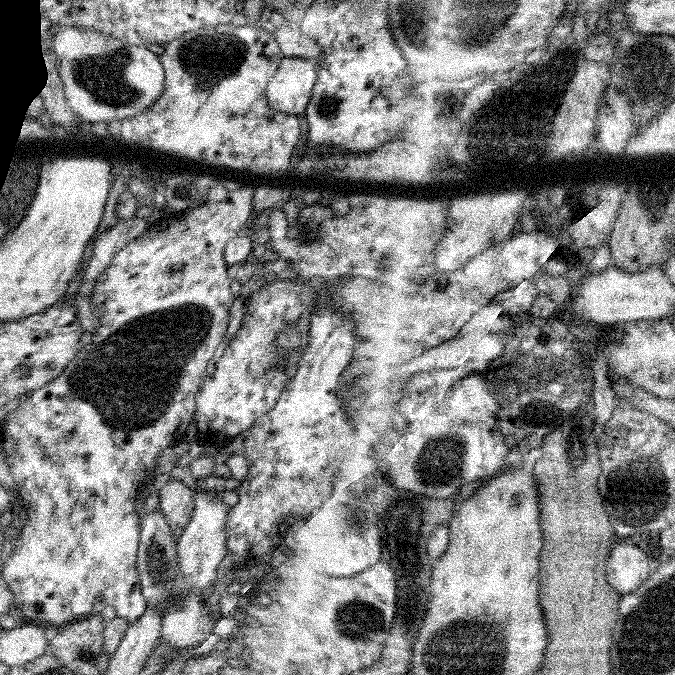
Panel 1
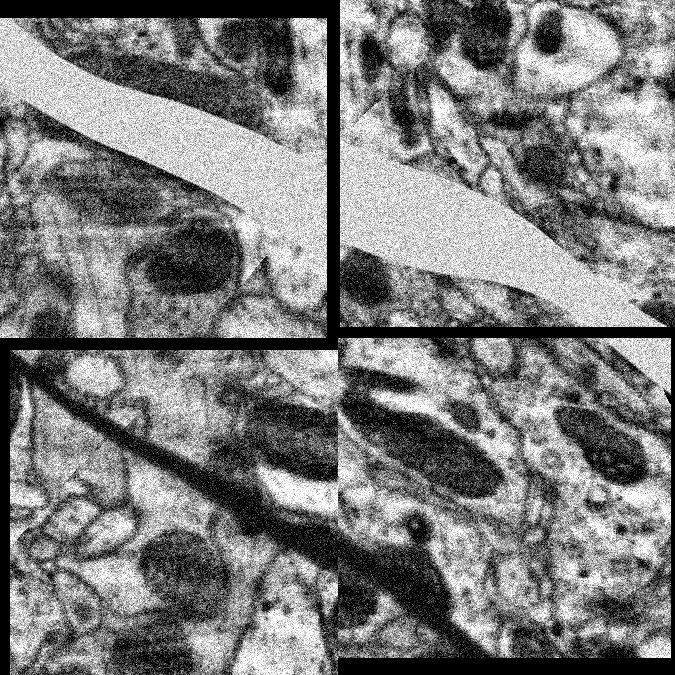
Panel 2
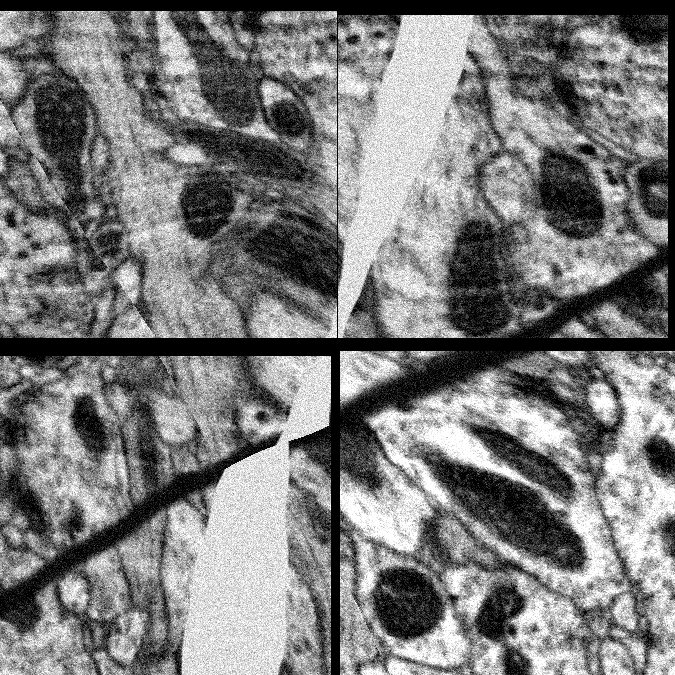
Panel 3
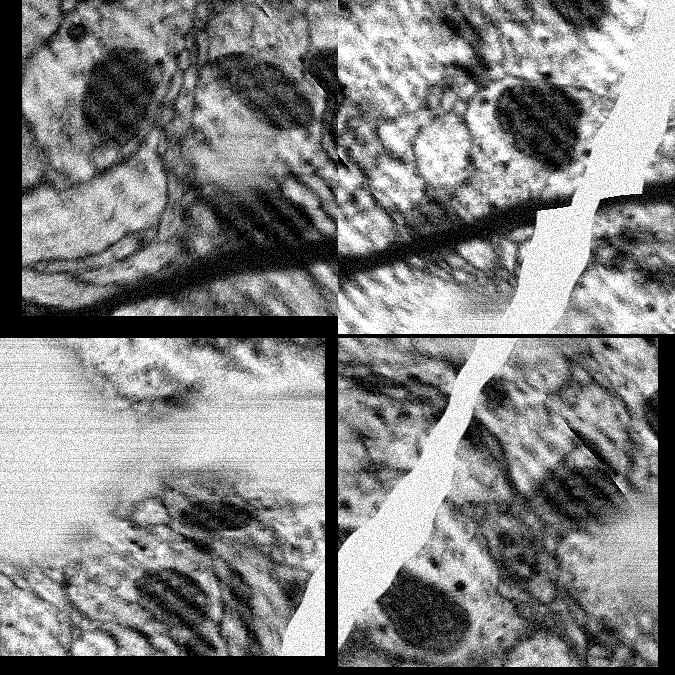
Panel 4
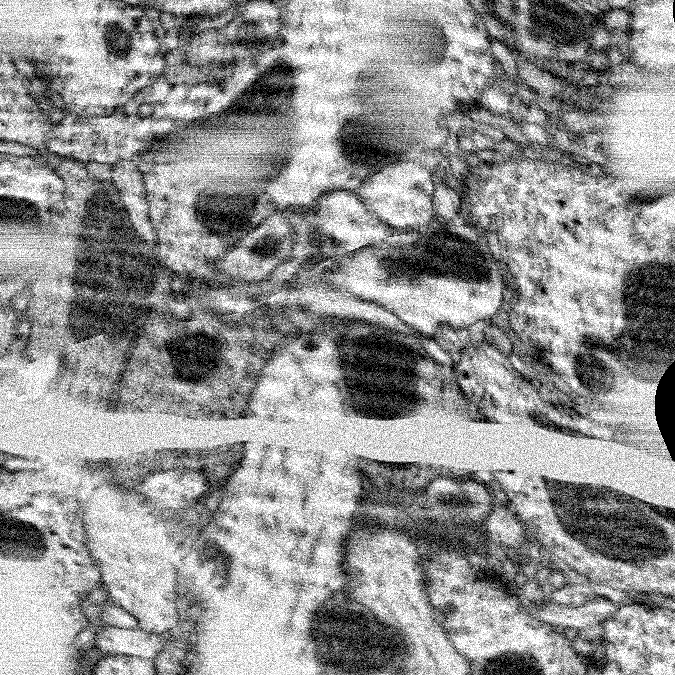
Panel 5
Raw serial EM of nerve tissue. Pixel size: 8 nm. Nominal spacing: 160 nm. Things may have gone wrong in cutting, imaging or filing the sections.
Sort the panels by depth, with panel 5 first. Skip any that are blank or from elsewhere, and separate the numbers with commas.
5, 2, 3, 1, 4

